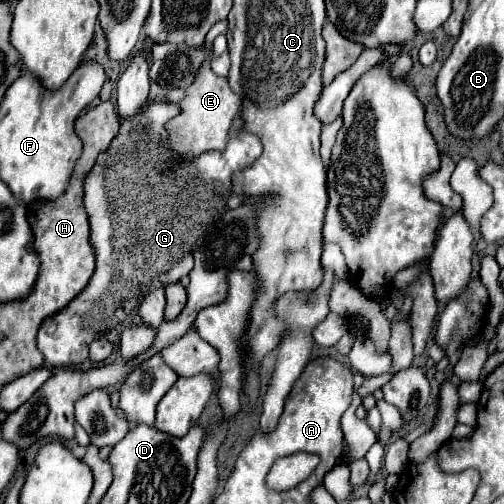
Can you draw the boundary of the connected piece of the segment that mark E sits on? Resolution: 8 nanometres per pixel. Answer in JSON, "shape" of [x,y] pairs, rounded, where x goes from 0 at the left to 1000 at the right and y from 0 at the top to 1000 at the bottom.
{"shape":[[[407,123],[403,139],[395,139],[395,155],[387,155],[367,187],[371,190],[355,206],[359,226],[331,246],[335,290],[371,313],[387,313],[399,302],[415,298],[442,298],[450,282],[450,258],[462,234],[478,222],[478,198],[450,171],[450,155],[427,151],[415,135],[415,123]]]}

